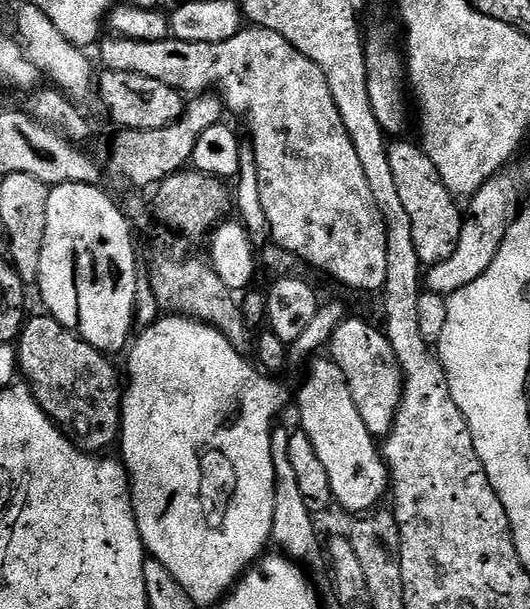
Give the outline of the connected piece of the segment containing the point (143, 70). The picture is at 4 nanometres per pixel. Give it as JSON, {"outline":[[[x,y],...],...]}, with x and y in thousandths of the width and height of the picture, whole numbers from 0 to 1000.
{"outline":[[[475,41],[447,51],[443,61],[428,61],[428,67],[406,67],[404,71],[377,71],[375,67],[338,67],[330,62],[315,62],[308,67],[255,67],[230,57],[208,56],[192,62],[189,108],[200,117],[223,117],[225,120],[262,120],[270,126],[285,126],[292,133],[308,133],[343,153],[394,153],[408,151],[415,156],[419,171],[432,176],[447,189],[457,189],[470,200],[470,215],[477,220],[474,230],[481,261],[489,271],[489,325],[496,328],[496,350],[504,350],[504,363],[511,369],[511,392],[521,404],[547,420],[562,419],[577,425],[594,438],[615,445],[628,458],[638,458],[655,471],[668,471],[674,478],[717,479],[730,461],[730,376],[723,350],[715,350],[715,337],[708,337],[708,317],[700,317],[700,304],[692,304],[692,289],[685,284],[685,269],[677,264],[677,251],[670,251],[670,238],[662,235],[662,225],[655,218],[655,205],[647,205],[647,192],[640,192],[640,179],[632,179],[632,159],[625,159],[625,140],[617,140],[617,126],[609,126],[609,113],[594,107],[557,74],[549,74],[526,54],[511,54],[511,48],[496,48]]]}

